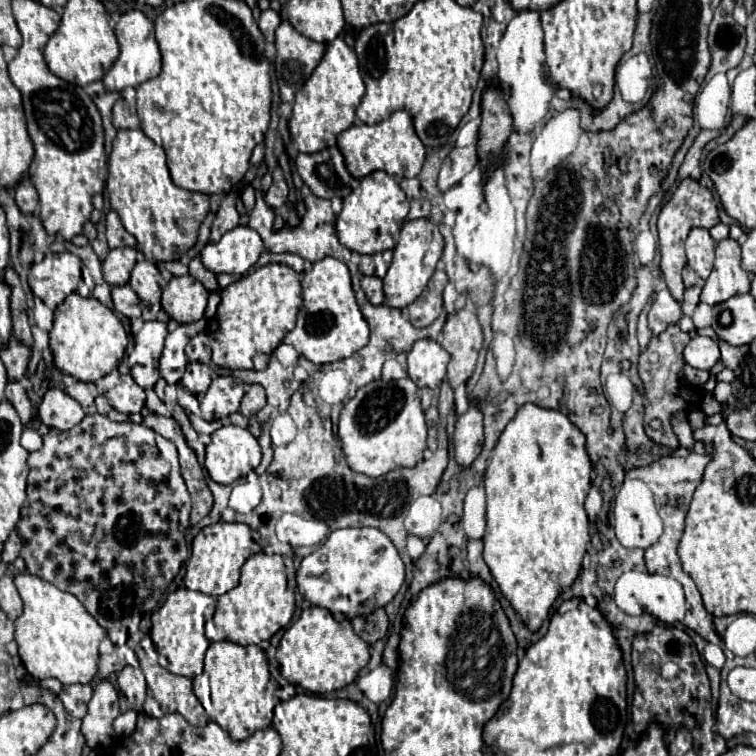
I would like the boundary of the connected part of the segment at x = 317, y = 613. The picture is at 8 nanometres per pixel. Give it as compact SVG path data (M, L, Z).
M308 607L302 611L300 619L286 629L278 645L275 661L269 662L269 671L273 678L279 676L300 685L311 693L332 693L356 681L358 671L366 667L370 659L370 645L362 641L350 621L334 621L332 613L322 607Z

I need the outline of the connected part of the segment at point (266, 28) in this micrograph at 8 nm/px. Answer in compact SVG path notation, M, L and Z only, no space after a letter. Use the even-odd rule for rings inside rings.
M272 9L262 11L262 15L258 19L258 27L264 33L266 41L274 41L274 31L278 25L280 25L280 15L276 11L272 11Z

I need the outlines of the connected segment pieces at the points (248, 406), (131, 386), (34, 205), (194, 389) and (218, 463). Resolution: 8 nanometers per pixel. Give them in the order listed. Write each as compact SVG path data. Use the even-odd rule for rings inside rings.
M250 385L250 387L246 387L246 395L244 395L244 399L242 399L240 413L246 415L246 417L250 417L250 415L258 413L264 405L266 405L264 387L262 387L262 385Z
M120 375L118 379L118 385L112 387L110 391L104 393L108 403L120 411L120 413L126 413L126 415L132 415L132 413L140 413L144 403L146 403L146 395L144 395L144 389L136 385L136 381L132 379L132 375Z
M24 177L18 187L14 189L14 201L18 205L18 209L22 213L28 213L28 215L34 215L36 209L38 209L38 193L36 189L30 185L30 179Z
M188 363L180 383L194 395L204 393L210 387L210 367L204 363Z
M226 425L226 427L220 427L218 431L212 433L212 441L206 447L206 463L204 465L206 465L208 475L216 483L230 485L236 479L244 477L248 471L256 469L260 465L260 457L262 457L260 445L248 429L242 429L238 425Z

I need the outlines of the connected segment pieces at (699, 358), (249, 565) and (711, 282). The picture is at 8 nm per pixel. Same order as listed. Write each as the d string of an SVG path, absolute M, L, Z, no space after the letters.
M696 335L690 339L690 343L684 347L684 359L688 365L696 369L710 371L720 361L720 349L718 343L710 337Z
M256 553L242 565L238 587L217 598L216 613L205 625L205 635L210 641L230 639L240 645L258 645L290 623L295 607L295 592L288 587L282 557Z
M724 239L716 245L716 263L702 287L700 303L718 305L734 295L750 291L748 273L740 265L740 245L734 239Z

